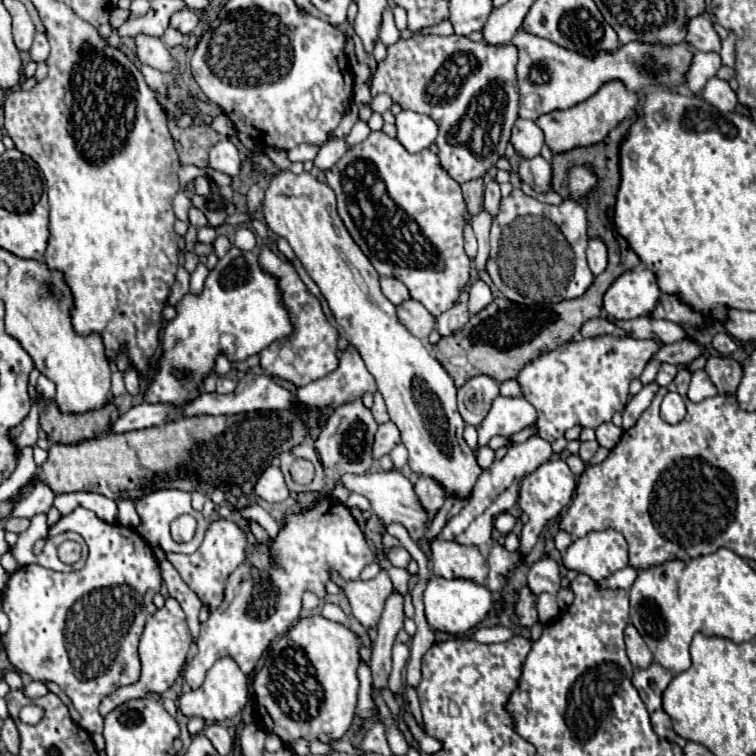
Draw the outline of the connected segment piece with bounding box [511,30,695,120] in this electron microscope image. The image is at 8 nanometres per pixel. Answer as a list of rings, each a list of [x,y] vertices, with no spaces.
[[[521,30],[513,40],[519,48],[519,88],[521,88],[521,108],[519,116],[537,120],[541,114],[571,108],[589,96],[593,96],[603,84],[611,80],[621,80],[627,90],[639,92],[649,86],[665,86],[677,88],[685,84],[687,70],[693,62],[695,52],[687,42],[665,46],[665,44],[647,44],[647,42],[627,42],[617,48],[617,52],[599,50],[593,56],[583,56],[563,46],[557,46],[551,40],[537,38],[525,30]]]

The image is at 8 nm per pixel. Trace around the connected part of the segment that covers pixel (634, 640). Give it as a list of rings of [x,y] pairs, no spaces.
[[[627,624],[625,628],[625,646],[627,646],[627,656],[635,668],[649,666],[649,662],[653,662],[653,654],[649,652],[647,644],[643,642],[641,634],[635,630],[633,624]]]

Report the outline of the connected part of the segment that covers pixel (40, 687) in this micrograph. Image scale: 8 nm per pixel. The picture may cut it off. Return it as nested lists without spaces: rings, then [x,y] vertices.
[[[29,682],[29,684],[25,684],[23,692],[27,698],[39,698],[39,696],[45,696],[49,690],[43,682]]]

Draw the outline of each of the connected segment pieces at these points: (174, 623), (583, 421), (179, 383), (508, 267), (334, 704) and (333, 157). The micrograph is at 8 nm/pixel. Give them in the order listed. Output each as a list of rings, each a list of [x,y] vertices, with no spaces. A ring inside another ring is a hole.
[[[167,598],[165,606],[159,608],[145,624],[145,630],[143,630],[143,636],[141,636],[141,642],[139,642],[139,656],[141,656],[141,664],[143,664],[143,672],[141,672],[139,682],[133,684],[133,686],[117,688],[109,696],[105,696],[101,706],[99,706],[99,714],[107,716],[119,704],[123,704],[131,698],[145,698],[147,692],[163,694],[179,678],[181,666],[183,666],[185,656],[189,652],[189,644],[191,644],[191,632],[189,632],[187,620],[185,620],[185,612],[181,610],[177,600]]]
[[[599,336],[569,342],[569,348],[551,350],[525,366],[517,380],[523,386],[523,396],[537,408],[539,436],[553,442],[575,424],[597,428],[603,422],[611,422],[613,414],[621,412],[627,404],[629,382],[641,376],[643,366],[659,348],[661,342],[653,340]]]
[[[233,246],[209,272],[203,294],[187,294],[177,304],[177,318],[165,324],[159,372],[153,376],[145,392],[145,402],[169,402],[181,406],[197,398],[197,394],[201,394],[199,384],[203,382],[205,372],[213,370],[215,356],[221,350],[221,334],[235,338],[237,350],[231,360],[245,360],[291,332],[293,324],[281,300],[279,280],[261,268],[257,252],[241,252]],[[179,324],[183,326],[177,328]]]
[[[575,166],[571,170],[571,196],[561,206],[537,202],[523,190],[513,190],[501,200],[501,208],[491,226],[491,256],[487,272],[497,290],[517,304],[555,304],[561,300],[579,298],[593,282],[593,274],[585,260],[587,250],[587,218],[585,208],[579,202],[581,196],[593,188],[593,170],[587,166]],[[567,258],[573,264],[573,272],[567,276]]]
[[[323,616],[301,618],[289,632],[269,646],[263,666],[253,676],[253,690],[257,702],[259,724],[265,732],[277,734],[287,746],[303,738],[307,742],[321,740],[333,742],[339,740],[351,726],[357,708],[357,666],[359,666],[359,636],[349,628],[331,622]]]
[[[333,138],[321,146],[321,150],[315,158],[315,166],[319,170],[329,170],[347,150],[349,150],[349,144],[345,138]]]

